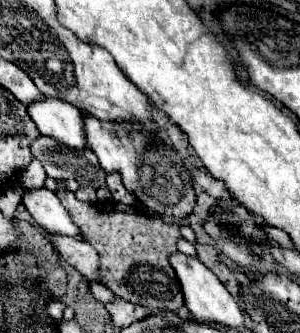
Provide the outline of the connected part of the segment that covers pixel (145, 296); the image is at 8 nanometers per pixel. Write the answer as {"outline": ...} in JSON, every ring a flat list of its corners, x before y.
{"outline":[[61,184,57,196,71,214,75,226,81,228,83,240,99,252,101,282,109,290,113,290,119,298,127,302,149,308,151,312,177,312,185,304,181,284,175,276,173,266,169,264,169,256,179,252,177,242,183,238,177,224,141,214,131,206,119,206,117,202,79,202,75,194,65,190]]}

